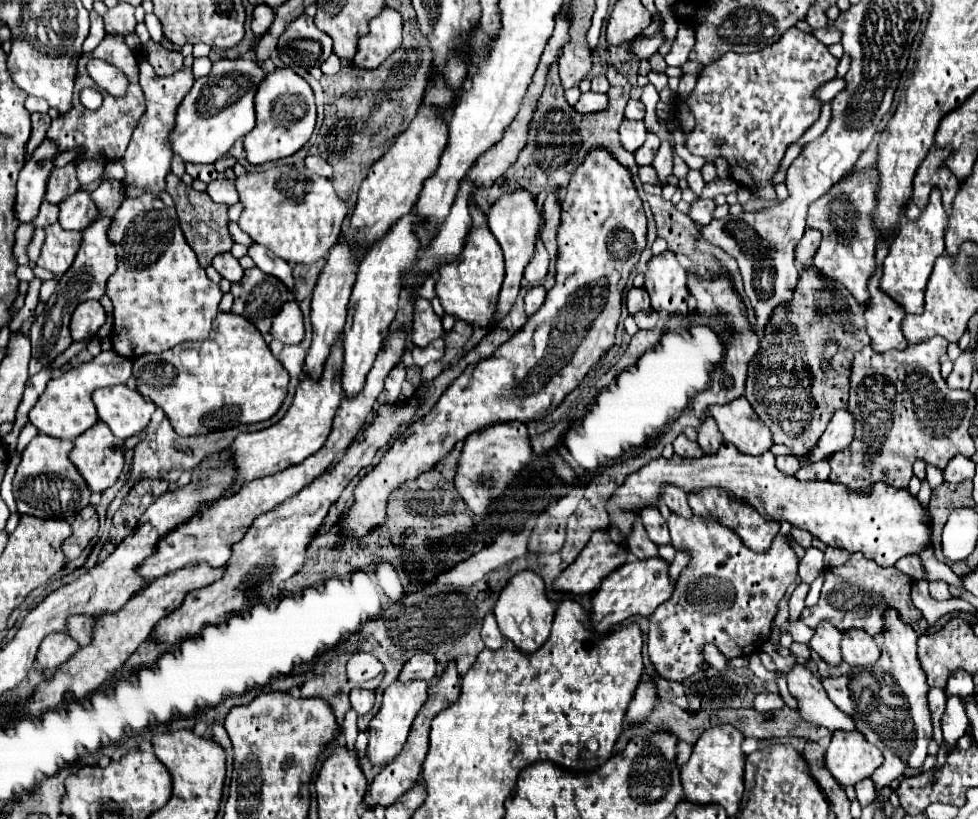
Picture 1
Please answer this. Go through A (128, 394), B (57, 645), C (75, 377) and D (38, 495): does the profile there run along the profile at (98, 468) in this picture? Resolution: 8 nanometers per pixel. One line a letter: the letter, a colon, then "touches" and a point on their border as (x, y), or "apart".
A: touches (111, 431)
B: apart
C: touches (85, 430)
D: touches (77, 469)

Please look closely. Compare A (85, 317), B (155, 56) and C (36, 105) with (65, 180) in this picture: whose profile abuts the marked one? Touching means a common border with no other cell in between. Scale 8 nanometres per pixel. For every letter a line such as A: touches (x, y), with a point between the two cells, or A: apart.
A: apart
B: apart
C: apart

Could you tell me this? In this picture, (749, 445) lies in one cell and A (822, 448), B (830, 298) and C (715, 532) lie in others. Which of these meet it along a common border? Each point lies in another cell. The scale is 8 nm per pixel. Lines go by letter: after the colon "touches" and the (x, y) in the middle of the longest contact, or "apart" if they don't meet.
A: apart
B: touches (759, 418)
C: apart

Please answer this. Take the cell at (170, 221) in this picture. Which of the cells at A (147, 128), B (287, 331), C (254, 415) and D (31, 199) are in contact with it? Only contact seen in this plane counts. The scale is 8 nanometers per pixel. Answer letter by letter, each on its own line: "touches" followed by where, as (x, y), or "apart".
A: touches (144, 194)
B: apart
C: touches (180, 342)
D: apart

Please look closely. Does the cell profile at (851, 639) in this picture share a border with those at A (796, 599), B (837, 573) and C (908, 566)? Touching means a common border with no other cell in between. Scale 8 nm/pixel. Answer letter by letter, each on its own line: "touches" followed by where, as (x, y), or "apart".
A: apart
B: touches (859, 629)
C: apart

